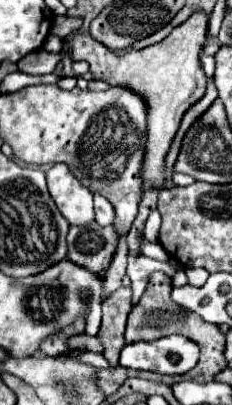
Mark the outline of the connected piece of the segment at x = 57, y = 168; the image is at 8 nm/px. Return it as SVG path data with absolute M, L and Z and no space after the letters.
M54 164L46 172L46 180L52 200L70 224L86 226L94 220L92 192L74 178L66 164Z

